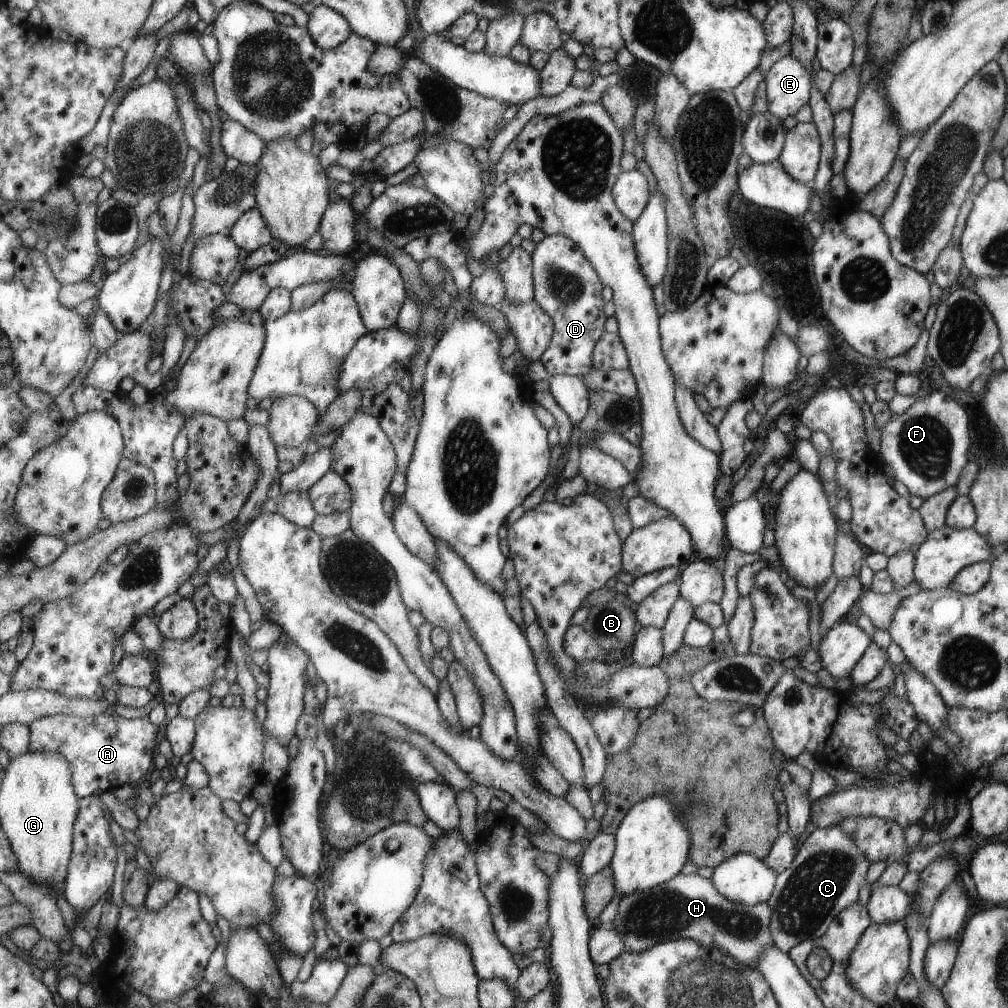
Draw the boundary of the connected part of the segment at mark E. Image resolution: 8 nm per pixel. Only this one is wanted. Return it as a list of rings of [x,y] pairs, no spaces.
[[[793,56],[780,58],[764,76],[767,111],[776,118],[793,116],[810,100],[813,72]]]

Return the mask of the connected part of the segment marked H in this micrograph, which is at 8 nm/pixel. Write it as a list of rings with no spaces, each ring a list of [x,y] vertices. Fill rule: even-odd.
[[[679,873],[673,876],[668,882],[657,884],[654,888],[647,890],[635,890],[631,894],[625,894],[619,898],[617,915],[609,925],[621,936],[623,950],[627,952],[641,952],[664,941],[676,940],[679,938],[691,938],[697,940],[701,946],[707,948],[719,948],[725,954],[729,954],[735,962],[741,966],[749,966],[755,969],[758,966],[759,954],[763,948],[774,944],[770,935],[771,909],[766,902],[755,905],[743,905],[734,901],[726,900],[710,879],[701,878],[697,874],[685,875]]]

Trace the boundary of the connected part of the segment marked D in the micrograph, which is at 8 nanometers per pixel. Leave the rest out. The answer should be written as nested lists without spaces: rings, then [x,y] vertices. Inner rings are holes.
[[[559,234],[545,235],[535,244],[530,258],[533,300],[551,316],[554,325],[550,345],[540,357],[540,362],[553,377],[563,374],[580,378],[593,369],[594,346],[602,337],[605,324],[599,276],[578,245]]]

